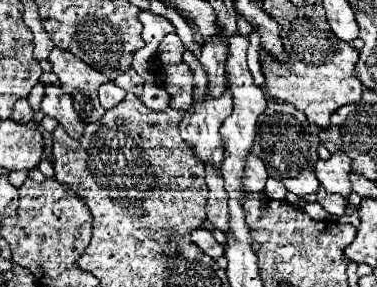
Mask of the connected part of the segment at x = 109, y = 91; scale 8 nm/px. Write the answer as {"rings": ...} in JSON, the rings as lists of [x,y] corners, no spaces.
{"rings":[[[107,81],[99,87],[99,101],[105,109],[111,109],[115,107],[115,103],[123,101],[123,95],[125,95],[125,89],[117,87],[113,81]]]}

